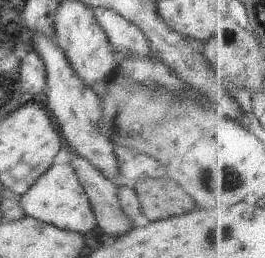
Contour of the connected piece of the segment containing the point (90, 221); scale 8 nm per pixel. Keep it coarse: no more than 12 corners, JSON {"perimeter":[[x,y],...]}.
{"perimeter":[[69,163],[51,165],[19,204],[27,217],[84,235],[96,227]]}

